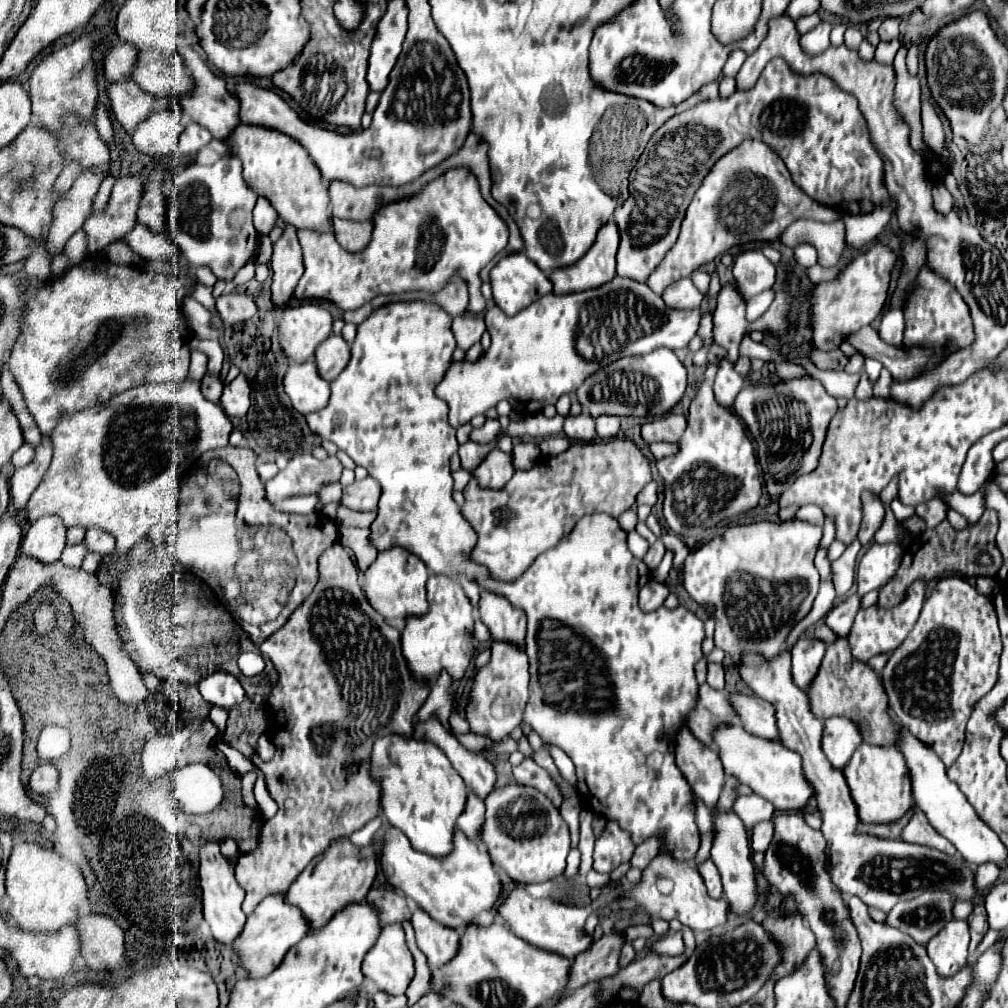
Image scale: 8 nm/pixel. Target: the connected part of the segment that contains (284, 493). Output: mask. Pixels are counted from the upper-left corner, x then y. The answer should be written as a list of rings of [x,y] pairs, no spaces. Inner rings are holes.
[[[309,453],[297,455],[273,479],[265,481],[265,497],[277,505],[291,495],[315,495],[325,483],[339,481],[341,471],[343,465],[337,457],[319,461]]]

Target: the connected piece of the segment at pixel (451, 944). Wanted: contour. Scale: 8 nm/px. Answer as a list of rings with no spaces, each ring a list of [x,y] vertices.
[[[413,909],[411,923],[415,927],[417,945],[425,953],[433,969],[447,965],[457,955],[461,935],[455,929],[429,919],[429,915],[425,915],[425,911],[421,909]]]

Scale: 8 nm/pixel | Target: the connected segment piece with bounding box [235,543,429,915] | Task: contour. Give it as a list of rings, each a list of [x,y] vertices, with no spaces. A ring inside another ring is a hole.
[[[335,543],[333,547],[329,547],[321,559],[319,559],[319,583],[313,589],[313,593],[309,595],[309,599],[291,615],[291,619],[285,623],[285,627],[281,627],[279,631],[275,631],[271,637],[267,637],[261,645],[259,645],[261,653],[269,655],[269,659],[275,663],[275,669],[279,671],[279,681],[275,683],[271,697],[267,701],[267,709],[269,709],[269,721],[271,727],[277,731],[275,735],[271,735],[277,753],[271,761],[261,761],[259,755],[253,755],[251,761],[253,765],[265,773],[267,779],[267,789],[271,793],[271,797],[275,799],[275,803],[279,805],[274,817],[271,817],[265,825],[263,825],[263,833],[261,833],[261,843],[253,853],[241,855],[241,859],[235,865],[235,879],[237,883],[245,889],[245,899],[243,901],[243,911],[245,915],[251,915],[251,911],[259,905],[265,895],[269,893],[279,893],[279,891],[287,891],[289,885],[299,877],[299,873],[309,865],[316,857],[325,852],[325,849],[341,837],[349,837],[353,831],[361,829],[367,821],[371,821],[373,817],[379,815],[381,811],[381,783],[371,775],[371,751],[373,751],[373,743],[379,737],[387,737],[387,735],[401,735],[401,737],[411,737],[413,735],[413,717],[419,711],[419,707],[425,703],[427,695],[429,695],[429,685],[427,683],[417,683],[411,679],[411,673],[407,669],[405,657],[401,655],[401,633],[391,627],[367,601],[361,585],[359,585],[359,571],[357,565],[353,563],[351,555],[345,551],[345,547],[341,543]],[[349,757],[351,757],[351,789],[349,789]]]

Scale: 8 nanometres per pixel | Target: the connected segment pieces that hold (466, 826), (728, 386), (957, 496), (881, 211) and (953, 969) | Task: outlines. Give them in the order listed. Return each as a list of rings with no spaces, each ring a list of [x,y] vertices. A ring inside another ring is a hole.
[[[469,791],[465,811],[463,811],[461,819],[457,821],[457,827],[459,827],[473,843],[477,843],[477,837],[481,835],[483,823],[485,823],[485,803],[483,803],[481,799],[477,799],[477,795],[473,795],[473,793]]]
[[[723,361],[717,377],[715,377],[715,399],[723,407],[731,407],[737,393],[743,389],[743,379],[733,371],[733,363]]]
[[[945,491],[939,492],[943,499],[947,499],[947,503],[951,505],[951,509],[959,511],[971,525],[981,519],[985,507],[983,507],[983,491],[977,491],[973,495],[963,495],[959,491],[955,493],[945,493]]]
[[[891,199],[885,207],[875,209],[867,215],[843,215],[845,223],[845,249],[863,249],[867,243],[871,243],[889,223],[889,217],[895,209],[895,201]]]
[[[949,921],[929,943],[927,953],[939,977],[953,977],[967,965],[969,955],[969,925],[967,921]]]

